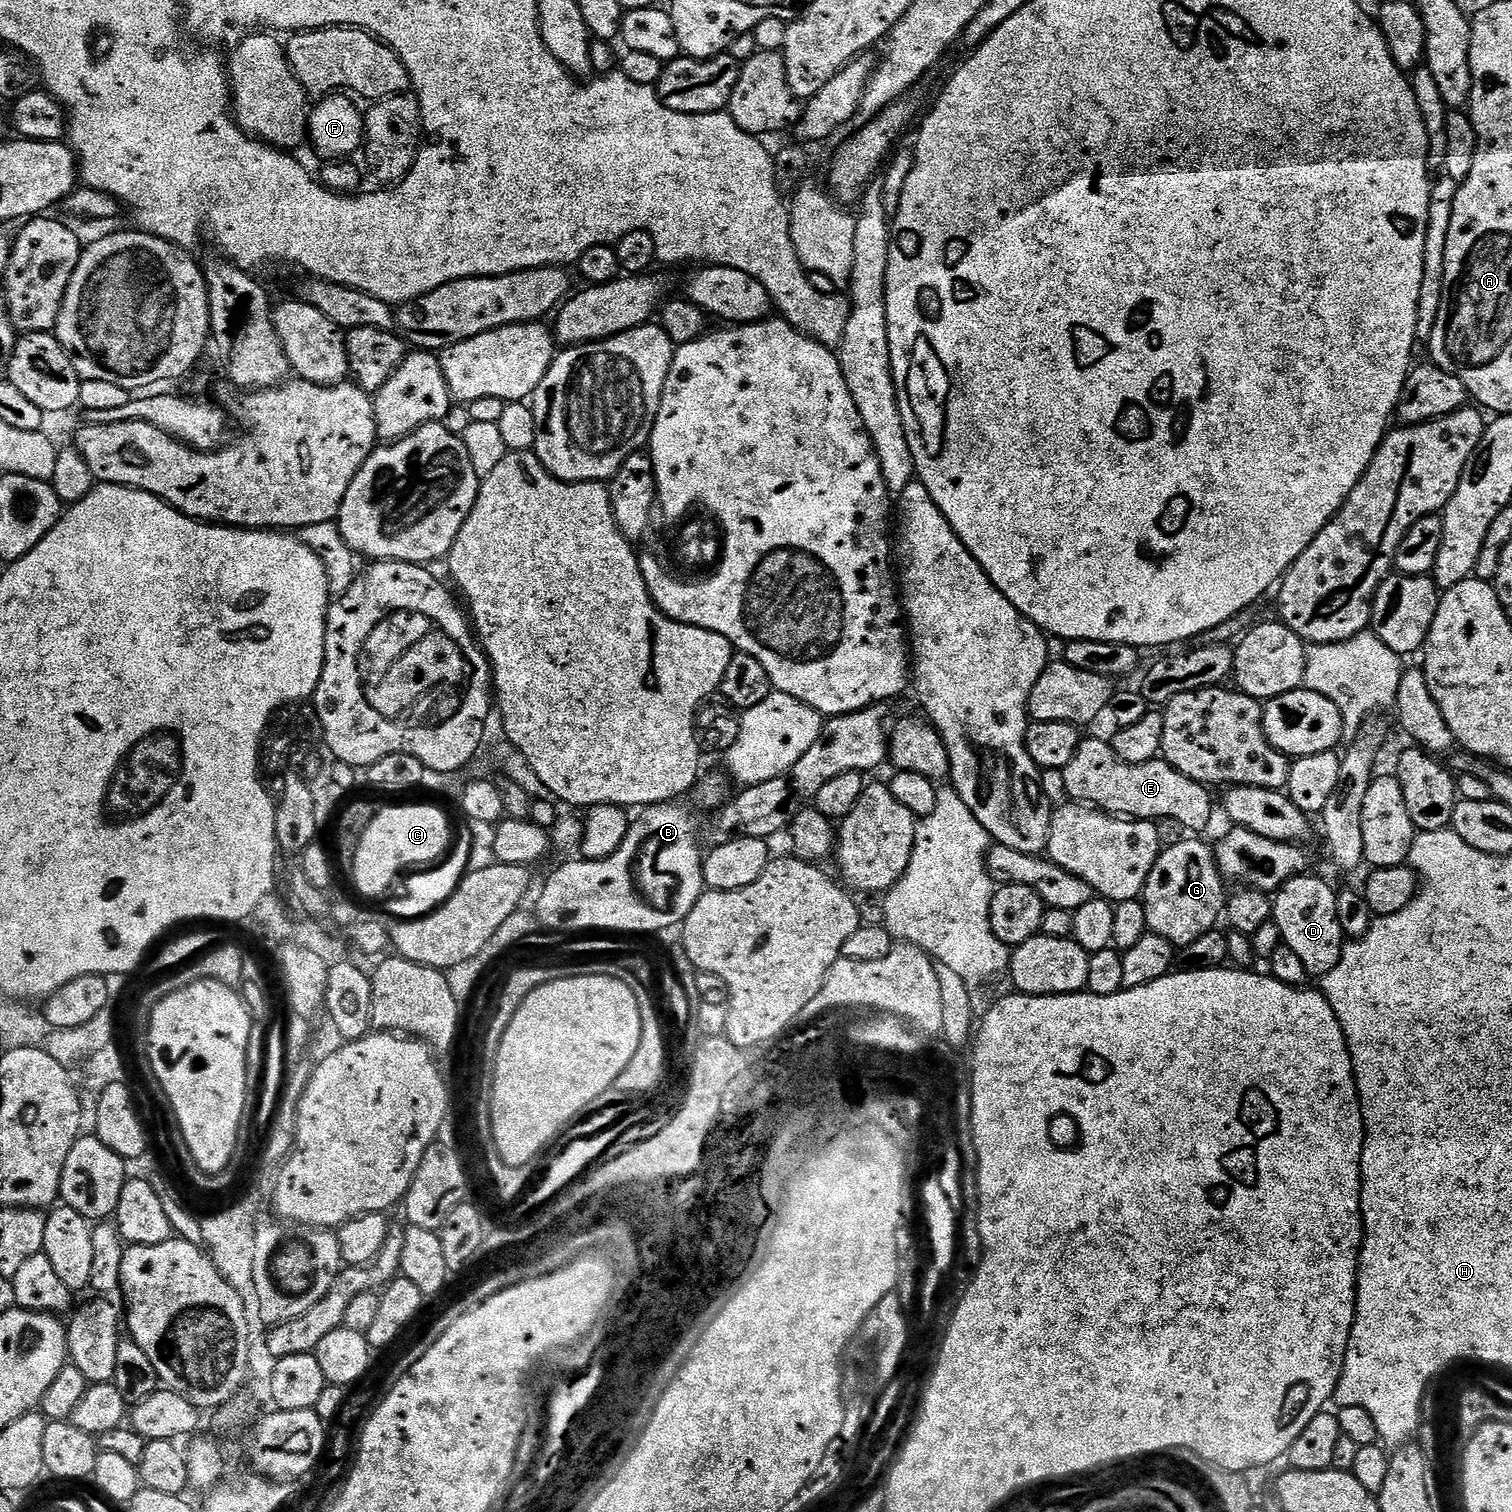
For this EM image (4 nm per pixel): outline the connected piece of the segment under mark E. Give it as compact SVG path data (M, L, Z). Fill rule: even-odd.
M1081 739L1074 758L1070 758L1070 766L1062 771L1069 801L1098 808L1113 816L1153 822L1177 820L1192 834L1200 834L1212 820L1212 796L1205 785L1186 778L1186 774L1178 774L1178 770L1162 758L1145 764L1124 764L1107 739Z

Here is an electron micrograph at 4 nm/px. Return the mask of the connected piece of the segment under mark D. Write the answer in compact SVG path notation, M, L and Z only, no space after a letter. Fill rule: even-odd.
M1312 875L1291 876L1278 889L1272 901L1271 923L1278 926L1282 943L1290 946L1290 950L1302 958L1302 966L1306 966L1309 977L1323 978L1330 970L1334 970L1334 966L1338 966L1346 935L1340 925L1342 909L1337 889L1332 889L1322 877Z

